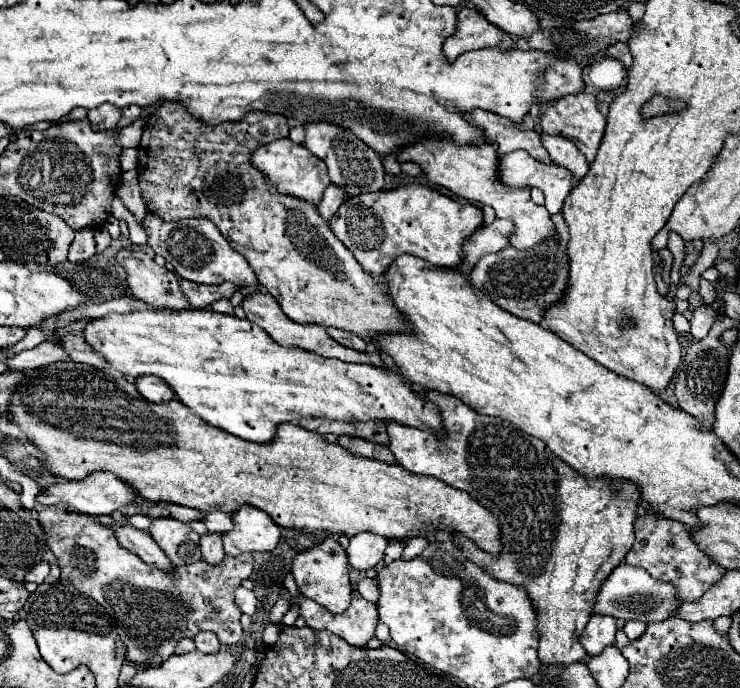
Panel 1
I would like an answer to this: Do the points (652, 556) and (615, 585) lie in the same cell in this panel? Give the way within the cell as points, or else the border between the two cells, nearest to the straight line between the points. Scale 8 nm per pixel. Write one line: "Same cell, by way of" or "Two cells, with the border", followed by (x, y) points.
Two cells, with the border (624, 562), (646, 569), (649, 575), (655, 579), (675, 584), (678, 589), (679, 599), (682, 602)

